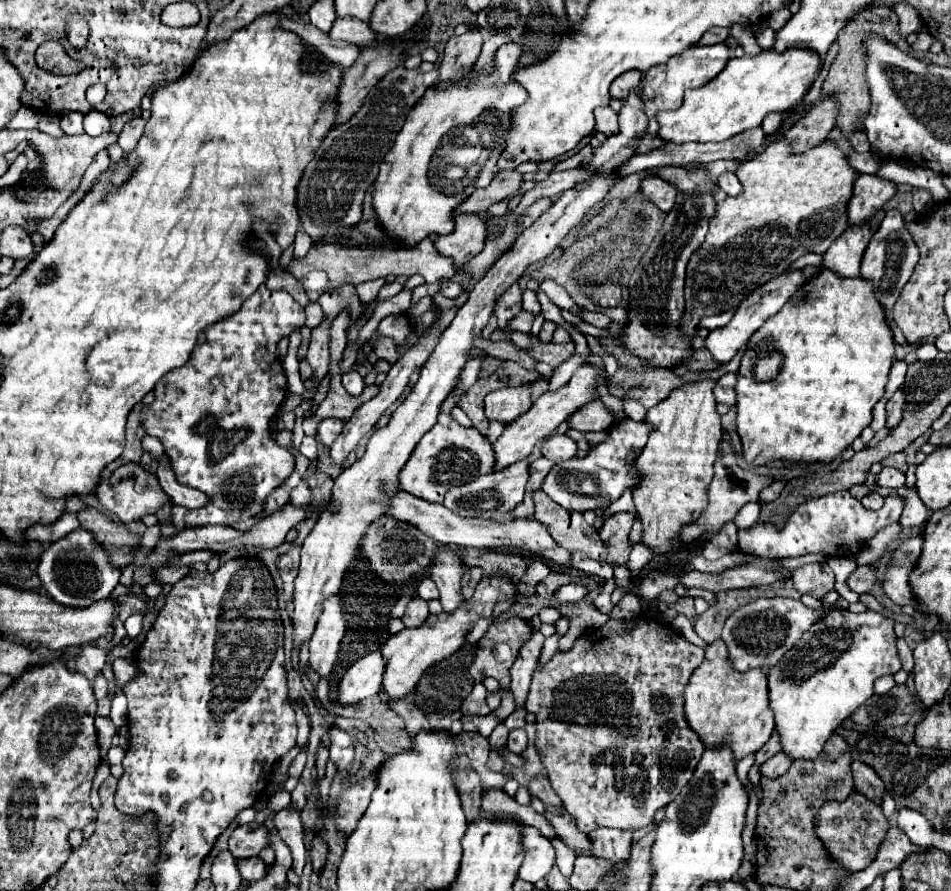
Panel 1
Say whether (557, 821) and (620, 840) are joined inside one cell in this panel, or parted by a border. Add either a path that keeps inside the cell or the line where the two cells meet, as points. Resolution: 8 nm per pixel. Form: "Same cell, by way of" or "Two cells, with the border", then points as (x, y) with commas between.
Two cells, with the border (577, 853), (579, 851), (590, 850), (590, 848), (592, 847), (592, 843), (589, 841), (587, 834)

